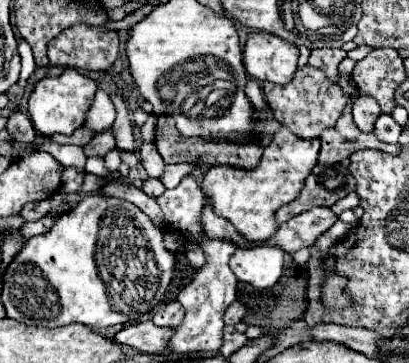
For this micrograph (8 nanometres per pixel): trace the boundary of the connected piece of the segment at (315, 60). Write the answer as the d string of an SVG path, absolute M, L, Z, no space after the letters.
M312 49L308 57L308 65L318 67L326 73L326 77L332 77L332 81L338 85L340 75L338 75L338 63L346 57L344 49Z

